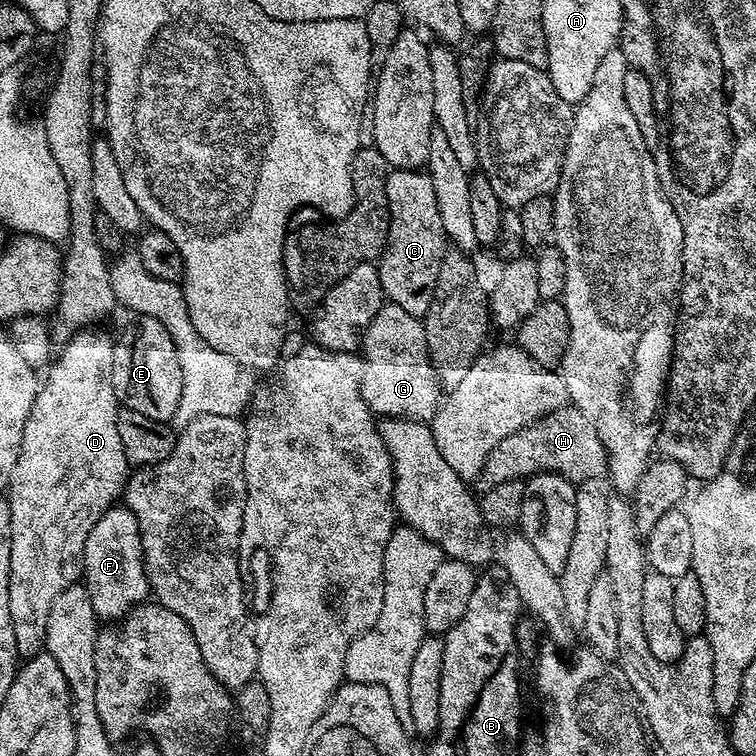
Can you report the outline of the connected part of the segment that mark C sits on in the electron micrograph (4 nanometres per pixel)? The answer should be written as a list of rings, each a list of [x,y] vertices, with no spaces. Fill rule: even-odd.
[[[389,171],[388,177],[396,188],[386,188],[386,198],[392,196],[392,200],[388,203],[388,241],[384,255],[378,261],[382,290],[385,297],[391,303],[402,306],[406,314],[423,318],[430,310],[438,270],[446,251],[446,237],[435,198],[434,182],[431,177],[420,180],[420,171],[416,176],[395,176]],[[404,184],[416,184],[416,188],[404,188]]]

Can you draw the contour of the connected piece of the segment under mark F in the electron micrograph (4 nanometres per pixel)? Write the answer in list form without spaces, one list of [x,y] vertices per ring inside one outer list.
[[[113,506],[102,514],[90,530],[84,547],[82,583],[90,594],[97,617],[116,622],[149,599],[148,576],[144,573],[144,551],[140,545],[138,522],[125,506]]]

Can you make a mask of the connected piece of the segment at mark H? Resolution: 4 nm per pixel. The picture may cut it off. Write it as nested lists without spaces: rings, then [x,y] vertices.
[[[567,404],[556,412],[537,420],[530,427],[515,431],[498,442],[490,452],[486,465],[475,481],[477,493],[483,494],[492,487],[514,480],[524,480],[543,472],[566,477],[575,484],[593,479],[591,468],[594,464],[591,454],[599,453],[601,447],[597,428],[581,410]]]

